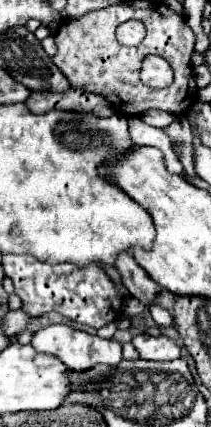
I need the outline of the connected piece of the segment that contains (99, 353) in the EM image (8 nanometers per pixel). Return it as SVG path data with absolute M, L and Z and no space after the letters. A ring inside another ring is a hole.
M52 324L52 326L46 326L38 332L34 332L30 344L34 346L34 350L38 350L42 354L52 354L52 356L60 358L70 370L88 370L100 362L116 366L122 360L122 346L116 340L104 340L100 336L92 336L82 330L74 330L66 324Z

